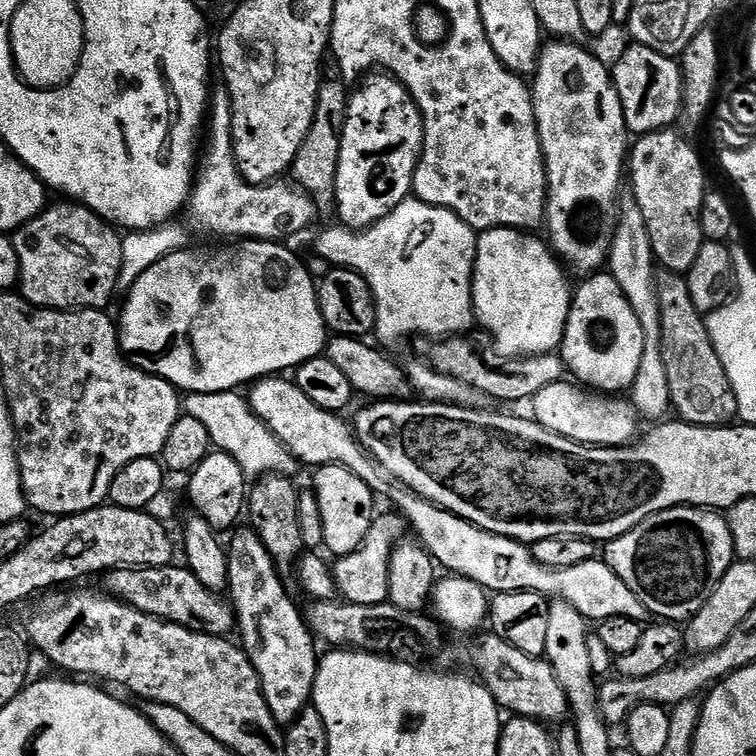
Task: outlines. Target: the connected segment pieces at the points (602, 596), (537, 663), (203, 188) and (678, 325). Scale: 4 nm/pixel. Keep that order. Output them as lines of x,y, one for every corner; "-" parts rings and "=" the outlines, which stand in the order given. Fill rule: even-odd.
265,378
251,385
252,393
247,393
246,399
254,414
266,422
268,429
300,462
311,466
337,464
358,474
358,478
362,478
362,482
366,482
366,486
370,486
377,497
385,496
396,507
393,509
404,517
407,527
416,531
413,532
415,539
424,545
424,549
445,573
478,582
492,594
536,592
542,597
574,606
574,610
578,610
578,614
582,614
589,622
619,616
641,622
649,619
649,610
640,601
638,594
634,594
634,590
630,590
630,586
626,586
626,582
622,582
622,578
618,578
618,574
614,574
614,570
603,559
587,560
569,568
547,568
532,556
529,545
487,532
485,528
479,528
469,520
422,498
403,484
397,484
395,478
360,445
353,425
349,421
347,424
343,415
314,406
314,402
310,402
310,398
298,390
295,382
284,379
288,378
=
487,635
475,637
477,640
468,648
468,660
472,663
471,671
490,690
496,705
513,717
536,720
548,726
567,717
570,712
568,699
547,659
522,654
522,650
510,646
501,636
=
220,90
220,92
213,91
210,96
210,115
206,120
206,140
208,136
208,145
203,145
202,155
198,160
198,171
194,176
194,183
192,185
192,194
188,197
188,202
186,205
186,224
193,233
205,232
208,236
232,236
228,238
235,238
237,241
242,240
275,240
277,242
287,241
289,238
287,236
296,236
299,232
304,232
312,223
316,220
316,215
318,215
318,209
311,196
308,193
302,191
295,183
287,182
273,182
271,184
247,184
242,178
242,174
238,170
236,165
236,159
234,158
234,150
232,149
232,100
228,96
227,91
=
660,268
655,273
655,278
660,325
662,326
660,349
662,350
662,362
666,366
666,378
670,382
670,398
675,415
685,424
697,424
703,428
731,425
738,416
734,390
730,386
730,378
726,378
726,366
722,366
722,358
718,358
718,350
714,350
708,337
705,317
694,306
694,298
690,298
687,275

